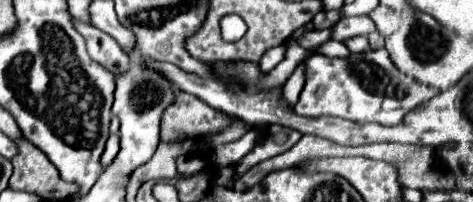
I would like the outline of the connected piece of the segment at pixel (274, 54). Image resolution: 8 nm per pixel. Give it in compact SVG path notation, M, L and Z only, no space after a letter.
M280 45L280 47L272 47L264 53L264 57L260 59L260 71L262 73L270 73L282 59L284 59L284 53L286 53L286 47Z

